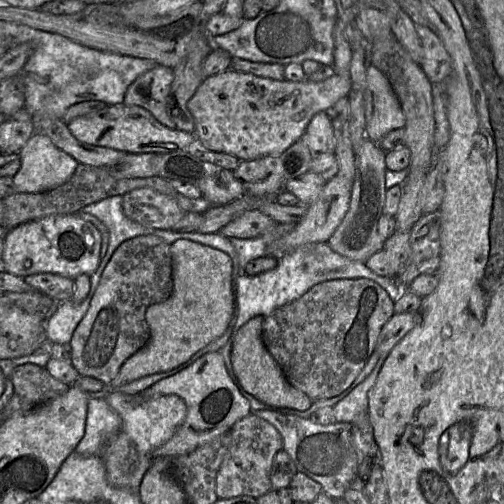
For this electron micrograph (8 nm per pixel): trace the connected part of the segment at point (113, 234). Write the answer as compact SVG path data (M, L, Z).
M112 196L82 208L78 213L90 214L107 227L109 244L101 258L98 271L104 271L115 250L124 241L142 235L157 236L157 230L145 227L127 218L123 213L122 196Z

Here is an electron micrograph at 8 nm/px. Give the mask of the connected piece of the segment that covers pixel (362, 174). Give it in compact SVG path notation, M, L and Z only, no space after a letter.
M364 138L355 151L356 175L351 185L350 206L327 242L334 252L350 260L365 263L373 254L384 248L385 240L378 232L378 220L383 214L387 191L385 154L378 144L369 138Z

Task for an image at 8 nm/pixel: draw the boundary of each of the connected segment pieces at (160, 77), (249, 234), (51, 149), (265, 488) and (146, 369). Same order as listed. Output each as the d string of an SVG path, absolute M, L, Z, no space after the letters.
M157 65L139 76L127 89L123 103L149 111L162 125L176 129L169 114L169 96L174 79L172 68Z
M259 210L247 211L223 227L219 233L227 238L251 239L262 236L276 224Z
M35 133L19 152L21 167L12 177L16 193L42 193L66 183L74 174L79 163L58 149L43 134Z
M254 412L238 420L228 432L231 436L231 445L216 478L218 499L238 496L251 496L257 499L272 489L270 471L276 453L283 449L283 438L272 424Z
M189 240L174 242L170 252L172 295L168 300L147 309L149 341L123 363L116 378L107 386L118 388L184 364L203 347L221 337L234 312L236 315L236 303L232 298L232 261L226 253Z

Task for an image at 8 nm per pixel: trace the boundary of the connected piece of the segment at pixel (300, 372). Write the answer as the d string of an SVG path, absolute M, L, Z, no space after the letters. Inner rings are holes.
M368 278L322 282L264 319L263 342L293 386L312 401L332 398L349 388L364 368L383 326L395 313L394 302Z

